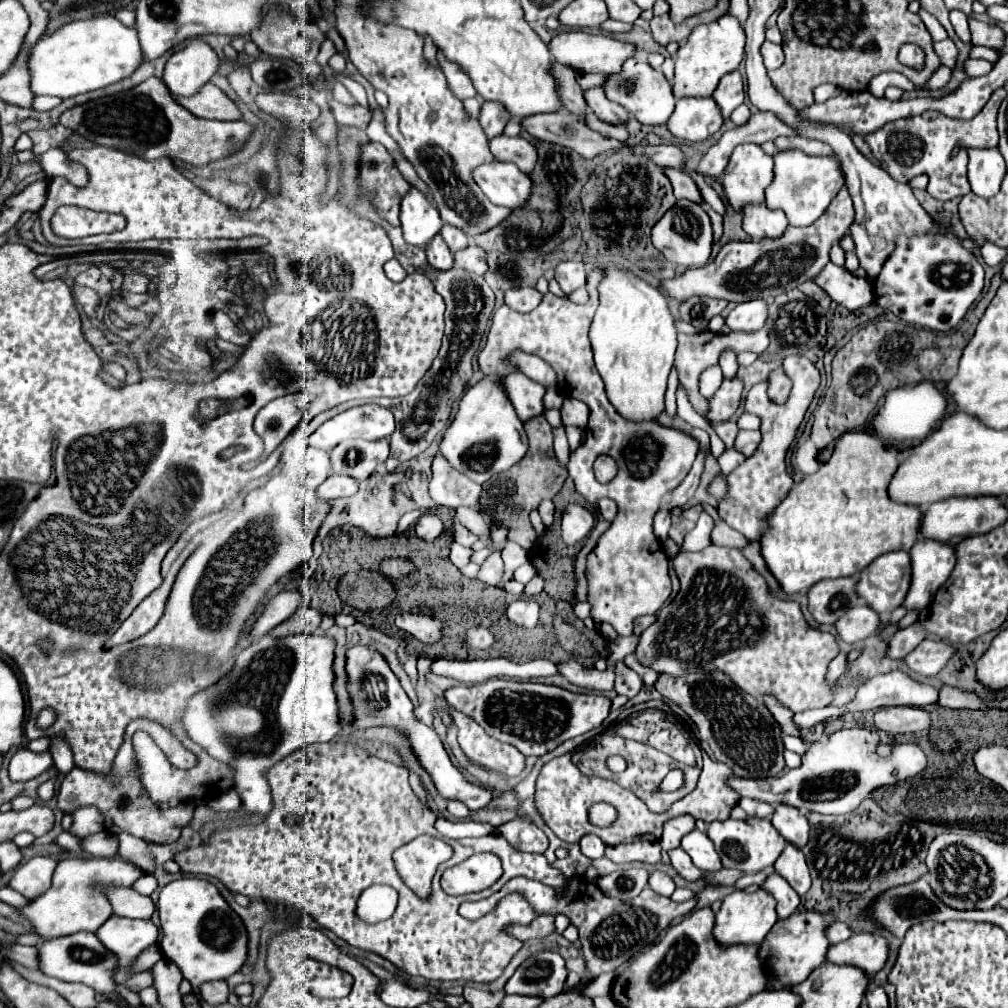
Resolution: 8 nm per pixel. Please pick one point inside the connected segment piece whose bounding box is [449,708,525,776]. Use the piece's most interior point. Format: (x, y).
(480, 747)

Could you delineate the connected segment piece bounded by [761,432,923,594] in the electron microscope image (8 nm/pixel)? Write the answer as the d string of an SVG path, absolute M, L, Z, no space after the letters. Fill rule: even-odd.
M847 432L839 438L829 462L791 488L787 498L771 514L769 530L761 538L763 558L785 592L793 594L807 590L819 580L827 580L831 576L853 576L881 554L911 550L919 538L919 516L923 516L923 510L909 504L895 504L887 496L887 484L899 468L899 454L901 450L897 446L887 444L875 434Z

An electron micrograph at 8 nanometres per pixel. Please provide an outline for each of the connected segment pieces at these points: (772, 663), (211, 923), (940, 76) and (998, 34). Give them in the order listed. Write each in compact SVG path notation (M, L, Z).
M709 546L699 552L681 552L673 564L681 580L681 590L671 604L657 612L657 622L641 634L641 642L637 646L639 662L673 676L691 670L711 672L719 668L751 696L773 694L793 712L823 708L833 702L837 684L827 682L827 666L839 654L835 636L811 628L797 602L777 598L769 590L767 580L739 550Z
M179 878L171 884L167 884L161 890L159 896L159 914L161 914L161 930L163 930L163 940L159 942L161 952L165 958L175 962L183 978L187 978L197 992L203 982L209 980L225 980L231 974L235 974L247 960L247 932L241 922L241 918L231 910L231 906L225 902L225 898L219 894L217 886L211 884L209 880L201 878Z
M939 66L933 74L931 74L931 78L929 78L929 82L925 84L929 90L935 90L935 88L943 88L947 82L949 82L949 76L951 76L951 70L947 68L947 66Z
M969 18L969 28L971 28L971 42L979 46L989 46L995 52L1001 52L1005 46L1005 32L997 24L989 22L979 22Z

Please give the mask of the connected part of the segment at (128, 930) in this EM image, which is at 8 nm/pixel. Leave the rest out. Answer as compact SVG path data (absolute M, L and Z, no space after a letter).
M113 914L103 926L99 926L95 936L103 946L107 946L109 952L119 956L119 968L115 968L115 984L123 984L133 992L141 992L143 988L153 986L153 976L133 976L131 972L131 964L139 952L157 942L159 930L151 920L133 920Z

